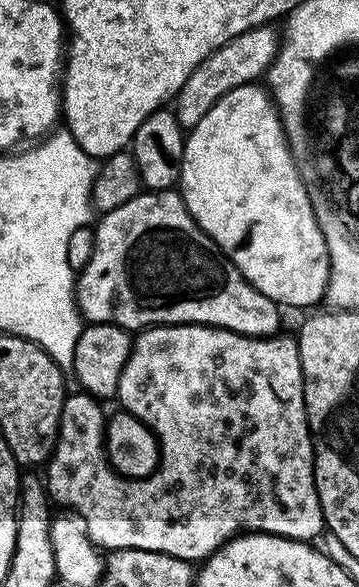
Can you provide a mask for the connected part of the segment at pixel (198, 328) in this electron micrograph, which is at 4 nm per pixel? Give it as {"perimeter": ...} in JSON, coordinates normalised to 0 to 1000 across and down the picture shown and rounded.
{"perimeter":[[[446,552],[435,557],[390,564],[373,574],[365,589],[365,608],[354,612],[354,622],[343,625],[343,635],[331,646],[331,666],[326,670],[326,681],[334,681],[340,700],[370,705],[398,722],[421,731],[423,739],[443,753],[443,794],[435,797],[423,811],[412,811],[407,818],[368,821],[348,811],[331,809],[329,804],[312,797],[306,787],[298,784],[298,719],[301,710],[287,709],[290,690],[267,681],[262,675],[242,673],[228,664],[209,664],[189,673],[187,680],[175,683],[175,697],[170,698],[170,719],[164,721],[164,744],[153,755],[153,770],[131,789],[131,811],[125,809],[125,830],[134,843],[145,848],[150,857],[162,855],[175,860],[178,867],[209,872],[209,876],[231,884],[242,898],[248,917],[287,937],[318,937],[323,934],[379,934],[382,937],[426,937],[448,944],[471,944],[490,947],[507,954],[529,954],[535,957],[574,956],[579,947],[591,947],[613,930],[646,920],[652,913],[682,906],[735,906],[738,910],[760,910],[763,913],[791,913],[808,920],[852,920],[858,923],[875,922],[875,913],[886,915],[903,905],[905,894],[900,891],[900,871],[889,860],[883,848],[883,835],[877,833],[877,794],[872,789],[872,772],[866,768],[866,734],[855,724],[855,700],[850,698],[850,671],[844,670],[844,639],[838,637],[838,610],[833,608],[833,583],[819,571],[788,572],[791,569],[769,569],[760,572],[674,572],[657,566],[641,566],[624,559],[588,559],[579,552]]]}

